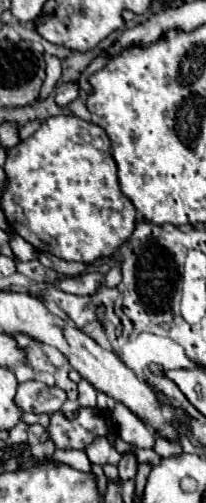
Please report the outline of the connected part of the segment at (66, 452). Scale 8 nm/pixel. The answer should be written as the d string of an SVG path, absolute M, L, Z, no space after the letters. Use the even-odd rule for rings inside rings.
M57 449L53 453L53 457L57 463L67 463L79 471L91 471L91 463L89 463L87 455L79 453L77 449Z

